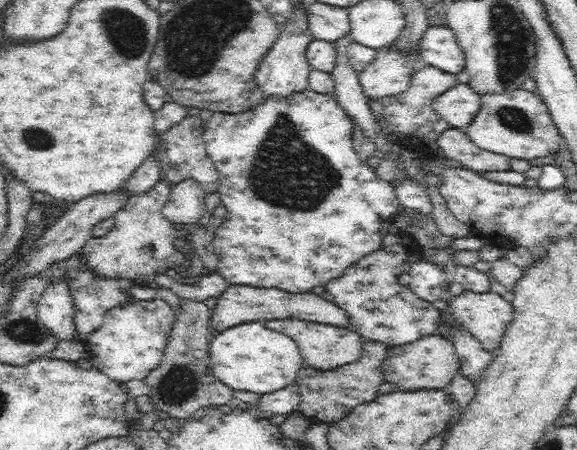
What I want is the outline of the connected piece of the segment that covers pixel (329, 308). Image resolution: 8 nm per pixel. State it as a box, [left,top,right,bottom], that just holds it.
[209,284,351,334]

